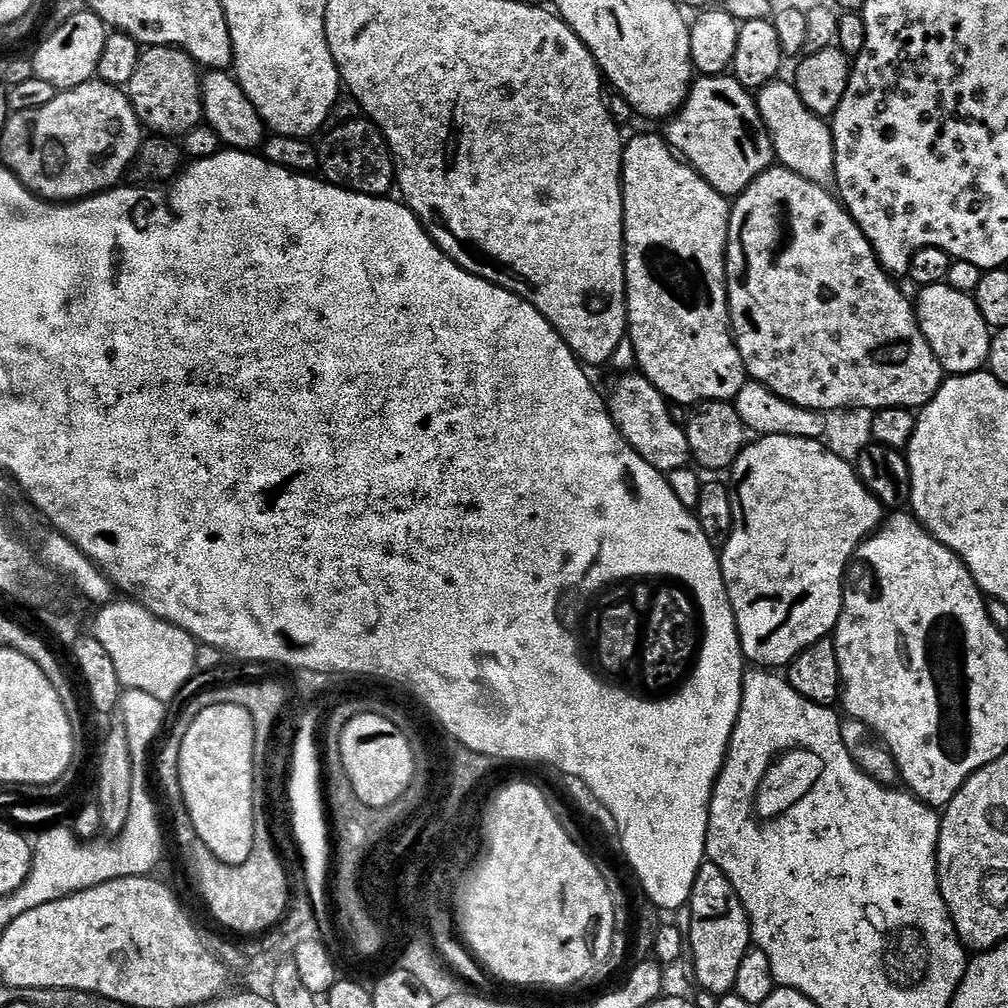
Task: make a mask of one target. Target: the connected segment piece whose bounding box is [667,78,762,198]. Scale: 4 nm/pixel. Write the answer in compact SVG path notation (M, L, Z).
M704 78L701 80L704 81L701 84L694 85L689 90L688 97L682 100L682 107L667 121L667 124L669 123L669 141L667 140L667 143L687 161L692 171L704 183L710 185L713 192L724 198L732 198L743 192L748 187L749 182L755 176L760 175L762 171L762 164L754 164L754 153L758 151L758 145L752 141L752 136L748 133L748 128L744 125L744 120L740 117L739 110L708 81L711 79Z

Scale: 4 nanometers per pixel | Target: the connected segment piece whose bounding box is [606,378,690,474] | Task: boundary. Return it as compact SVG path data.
M643 378L635 379L622 381L613 390L608 408L606 404L606 412L612 419L613 427L622 437L623 443L637 456L641 456L651 468L655 468L657 473L669 474L683 469L689 463L690 457L681 429L664 414L665 405L659 395L653 394L652 385Z

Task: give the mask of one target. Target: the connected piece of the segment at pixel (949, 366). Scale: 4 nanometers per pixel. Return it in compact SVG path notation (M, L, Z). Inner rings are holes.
M947 282L938 284L926 284L919 289L920 292L914 296L914 313L916 315L916 327L921 339L927 344L928 351L937 365L940 364L952 376L966 376L981 371L982 360L976 357L976 324L978 316L974 311L974 304L965 293L959 292L957 288L951 288Z

